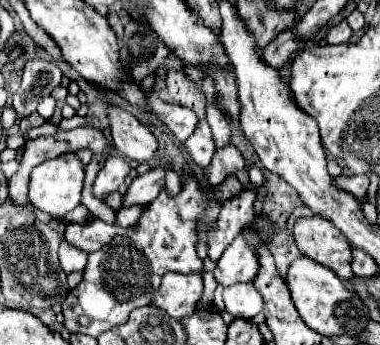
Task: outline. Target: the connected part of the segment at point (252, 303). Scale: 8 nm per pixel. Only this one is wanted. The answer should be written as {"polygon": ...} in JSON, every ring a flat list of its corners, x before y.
{"polygon":[[239,283,227,287,223,291,223,301,227,313,239,319,253,319,257,313,263,311,263,299,251,283]]}

